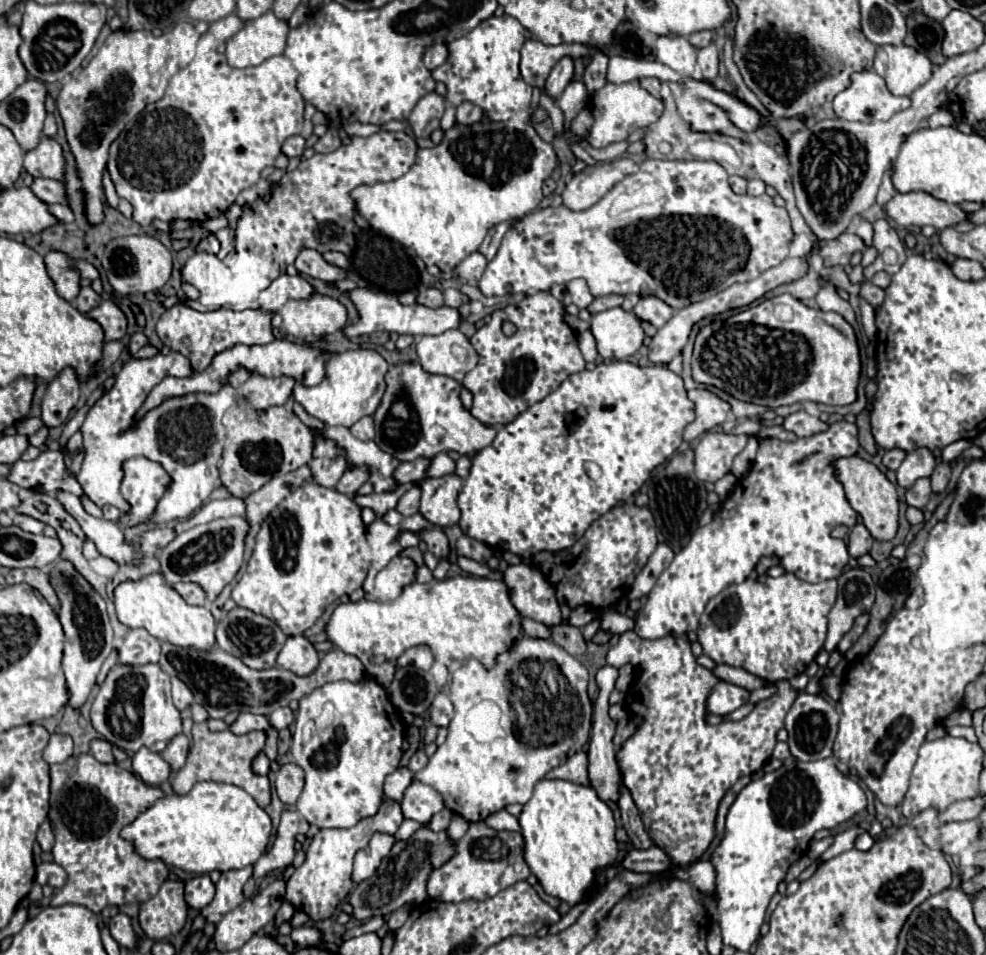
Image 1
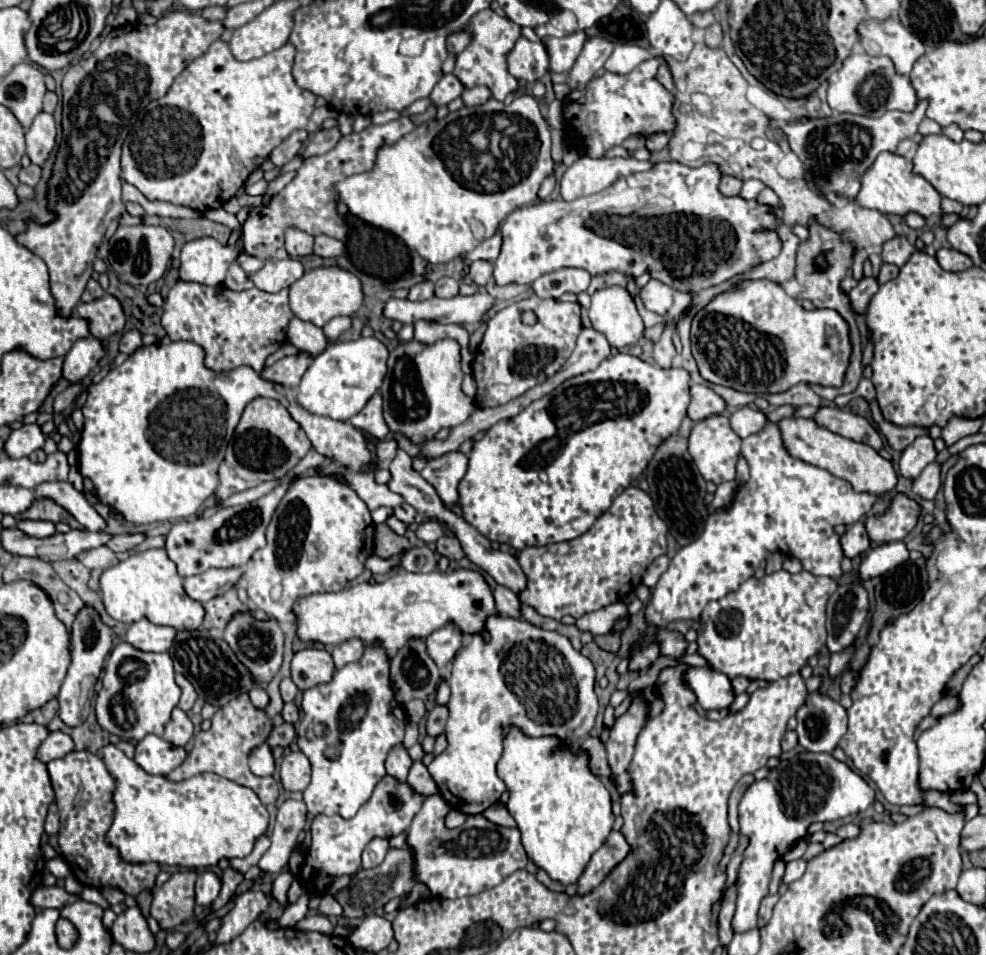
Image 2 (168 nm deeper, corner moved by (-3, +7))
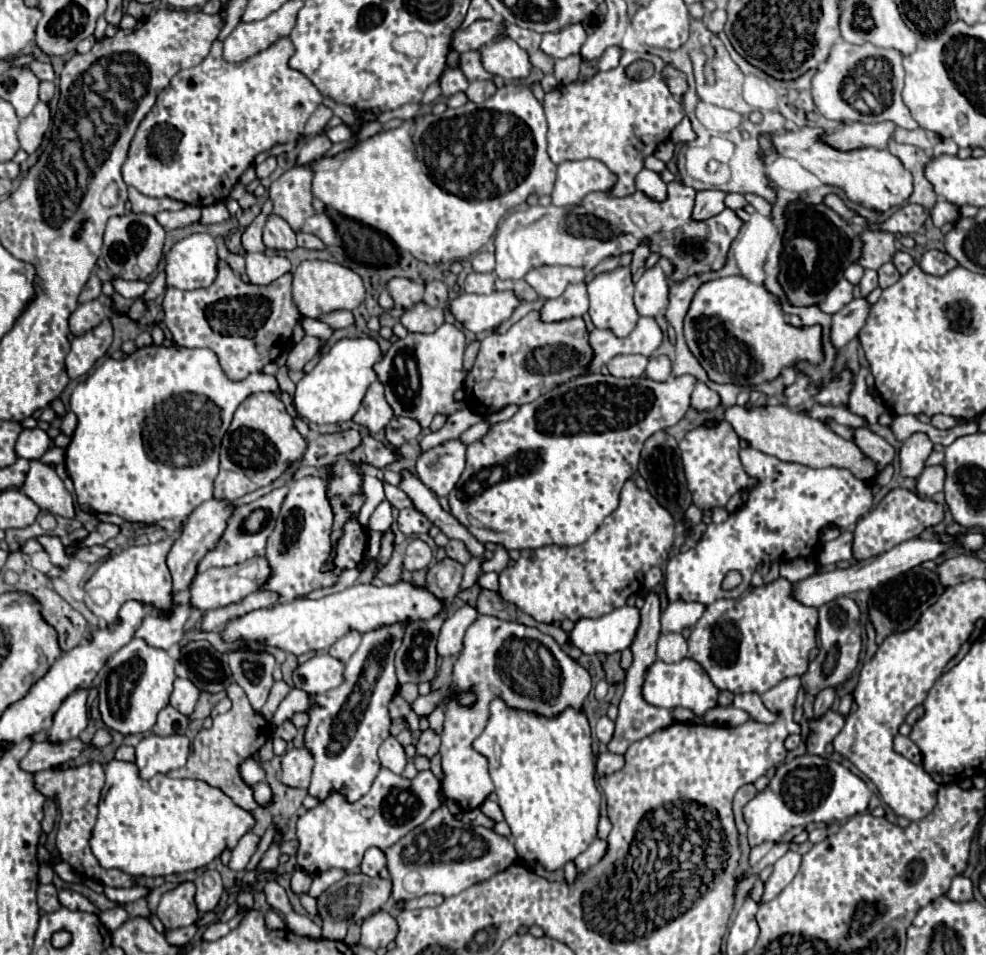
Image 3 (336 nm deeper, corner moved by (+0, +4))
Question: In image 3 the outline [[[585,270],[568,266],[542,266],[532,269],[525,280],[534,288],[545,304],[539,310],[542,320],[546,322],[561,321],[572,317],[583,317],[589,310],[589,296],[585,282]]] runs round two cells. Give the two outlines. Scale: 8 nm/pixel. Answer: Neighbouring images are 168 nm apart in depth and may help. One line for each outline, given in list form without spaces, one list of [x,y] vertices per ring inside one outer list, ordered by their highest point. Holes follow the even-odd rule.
[[[542,266],[532,269],[525,280],[540,298],[556,299],[571,284],[585,282],[585,270],[568,266]]]
[[[586,282],[571,284],[560,298],[545,300],[539,310],[546,322],[561,321],[572,317],[583,317],[589,310],[589,296]]]

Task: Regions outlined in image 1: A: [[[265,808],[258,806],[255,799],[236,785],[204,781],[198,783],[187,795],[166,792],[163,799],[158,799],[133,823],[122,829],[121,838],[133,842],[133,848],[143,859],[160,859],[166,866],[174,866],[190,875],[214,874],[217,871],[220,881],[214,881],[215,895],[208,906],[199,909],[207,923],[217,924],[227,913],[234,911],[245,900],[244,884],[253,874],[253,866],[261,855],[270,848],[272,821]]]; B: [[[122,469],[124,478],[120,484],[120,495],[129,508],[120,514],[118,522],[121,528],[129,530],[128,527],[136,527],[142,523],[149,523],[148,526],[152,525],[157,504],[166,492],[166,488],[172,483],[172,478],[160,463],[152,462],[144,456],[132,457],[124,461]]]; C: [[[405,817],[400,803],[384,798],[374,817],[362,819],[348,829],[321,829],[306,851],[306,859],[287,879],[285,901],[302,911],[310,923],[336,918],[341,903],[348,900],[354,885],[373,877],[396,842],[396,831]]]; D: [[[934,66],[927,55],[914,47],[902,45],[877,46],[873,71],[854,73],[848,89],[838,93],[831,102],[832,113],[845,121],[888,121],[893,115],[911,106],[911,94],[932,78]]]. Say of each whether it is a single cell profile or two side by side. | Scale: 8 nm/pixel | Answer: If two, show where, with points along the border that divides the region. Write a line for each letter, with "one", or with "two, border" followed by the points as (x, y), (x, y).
A: two, border (252, 866), (247, 865), (241, 868), (223, 870), (219, 874)
B: one
C: two, border (393, 835), (377, 831), (353, 856), (350, 878), (354, 884)
D: two, border (873, 69), (883, 79), (886, 87), (893, 94), (909, 97)

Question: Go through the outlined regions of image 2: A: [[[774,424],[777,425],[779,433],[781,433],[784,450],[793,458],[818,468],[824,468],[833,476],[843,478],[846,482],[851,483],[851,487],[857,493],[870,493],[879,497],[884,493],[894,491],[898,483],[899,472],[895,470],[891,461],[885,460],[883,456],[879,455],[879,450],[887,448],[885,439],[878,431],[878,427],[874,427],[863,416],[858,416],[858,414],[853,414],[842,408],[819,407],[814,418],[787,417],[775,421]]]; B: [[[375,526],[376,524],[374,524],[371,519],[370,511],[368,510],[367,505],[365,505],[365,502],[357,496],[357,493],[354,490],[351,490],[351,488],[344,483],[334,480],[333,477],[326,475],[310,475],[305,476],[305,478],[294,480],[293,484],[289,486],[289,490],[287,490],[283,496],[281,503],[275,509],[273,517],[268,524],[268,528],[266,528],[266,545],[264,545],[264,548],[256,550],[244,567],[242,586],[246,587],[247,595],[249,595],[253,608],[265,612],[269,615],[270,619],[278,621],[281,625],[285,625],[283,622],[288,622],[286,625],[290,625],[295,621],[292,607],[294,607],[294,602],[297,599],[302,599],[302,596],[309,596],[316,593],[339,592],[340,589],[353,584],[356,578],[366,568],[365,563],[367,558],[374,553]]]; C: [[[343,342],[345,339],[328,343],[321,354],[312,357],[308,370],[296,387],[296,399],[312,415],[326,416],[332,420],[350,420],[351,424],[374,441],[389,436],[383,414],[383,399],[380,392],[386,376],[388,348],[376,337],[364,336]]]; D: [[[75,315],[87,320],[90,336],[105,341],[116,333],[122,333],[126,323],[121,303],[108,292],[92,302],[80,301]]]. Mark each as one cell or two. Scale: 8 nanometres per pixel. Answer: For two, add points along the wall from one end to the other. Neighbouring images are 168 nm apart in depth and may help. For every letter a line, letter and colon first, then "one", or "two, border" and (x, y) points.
A: two, border (813, 419), (820, 425), (844, 437), (866, 443), (878, 451)
B: one
C: two, border (377, 390), (362, 408), (349, 419)
D: one

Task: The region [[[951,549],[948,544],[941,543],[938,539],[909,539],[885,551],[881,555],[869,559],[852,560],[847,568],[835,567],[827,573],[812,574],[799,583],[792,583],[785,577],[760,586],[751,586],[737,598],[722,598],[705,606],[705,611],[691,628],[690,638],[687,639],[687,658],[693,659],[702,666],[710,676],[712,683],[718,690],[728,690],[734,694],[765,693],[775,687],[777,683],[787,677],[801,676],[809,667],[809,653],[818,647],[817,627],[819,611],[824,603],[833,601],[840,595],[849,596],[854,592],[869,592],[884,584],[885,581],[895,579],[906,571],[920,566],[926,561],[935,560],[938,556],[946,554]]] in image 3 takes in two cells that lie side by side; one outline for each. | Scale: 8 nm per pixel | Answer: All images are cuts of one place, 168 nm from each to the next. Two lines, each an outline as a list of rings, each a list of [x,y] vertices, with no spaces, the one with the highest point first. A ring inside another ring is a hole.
[[[935,537],[932,539],[909,539],[881,555],[876,555],[869,559],[854,559],[847,568],[835,567],[833,571],[828,571],[827,573],[812,574],[811,577],[802,579],[802,581],[795,584],[794,595],[802,604],[820,608],[824,603],[829,603],[829,601],[833,601],[840,595],[849,596],[854,592],[874,590],[880,584],[884,584],[885,581],[895,579],[896,576],[900,576],[906,571],[911,571],[923,562],[935,560],[938,556],[946,554],[950,549],[950,545],[941,543]]]
[[[781,577],[772,583],[751,586],[737,598],[722,598],[705,606],[687,639],[687,658],[702,666],[718,690],[734,694],[765,693],[787,677],[801,676],[809,667],[809,653],[818,647],[818,608],[804,605],[794,595],[795,584]]]

